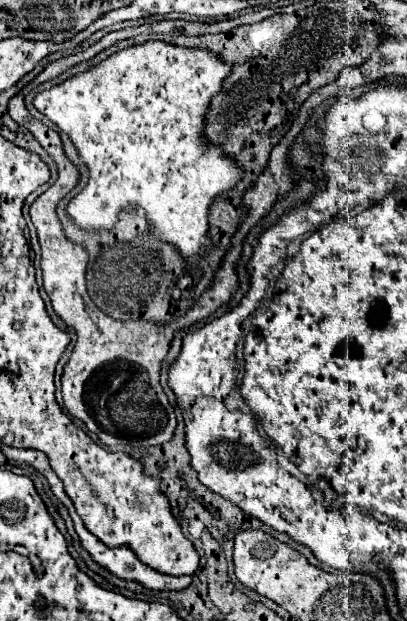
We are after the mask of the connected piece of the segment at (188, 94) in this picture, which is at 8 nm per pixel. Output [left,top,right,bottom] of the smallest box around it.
[34,40,244,262]

